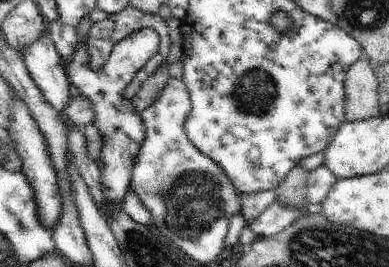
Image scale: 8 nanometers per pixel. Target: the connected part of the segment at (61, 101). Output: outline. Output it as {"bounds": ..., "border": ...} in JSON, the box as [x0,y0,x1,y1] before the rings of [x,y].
{"bounds":[22,31,71,115],"border":[[[48,31],[22,55],[22,60],[45,101],[62,115],[71,99],[68,91],[71,82],[61,59]]]}

